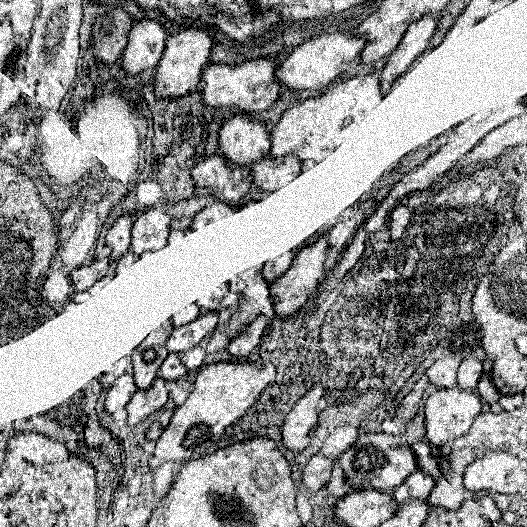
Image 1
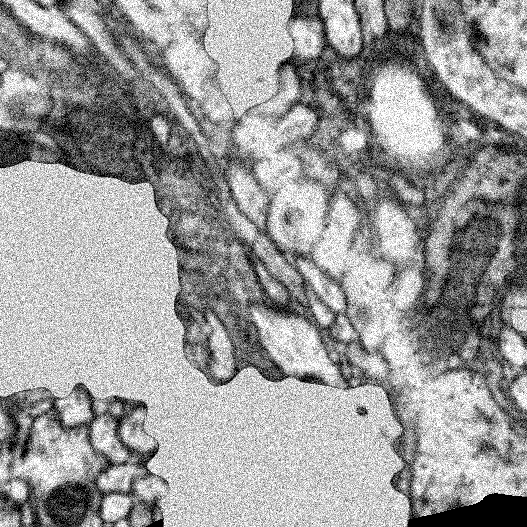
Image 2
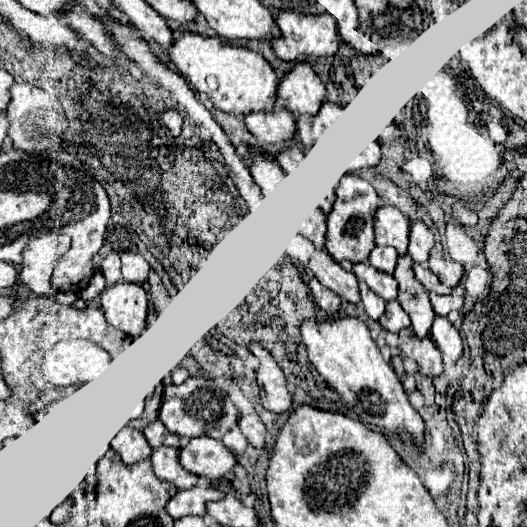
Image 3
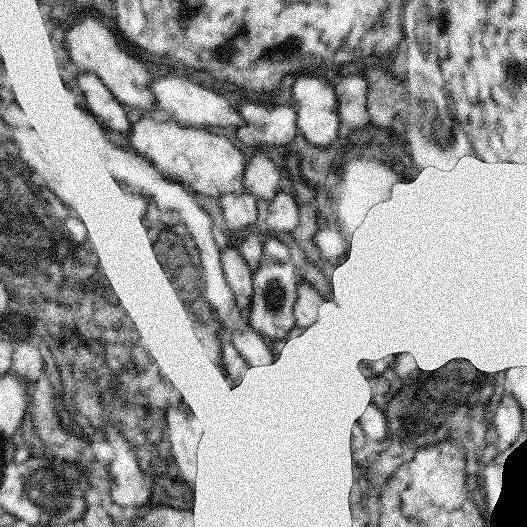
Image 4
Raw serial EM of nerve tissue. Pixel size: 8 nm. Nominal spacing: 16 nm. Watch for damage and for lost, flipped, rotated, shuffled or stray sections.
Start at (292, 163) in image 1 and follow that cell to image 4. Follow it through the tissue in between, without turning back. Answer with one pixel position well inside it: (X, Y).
(240, 213)

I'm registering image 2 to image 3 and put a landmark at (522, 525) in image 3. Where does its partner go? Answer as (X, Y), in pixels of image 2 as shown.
(457, 501)

